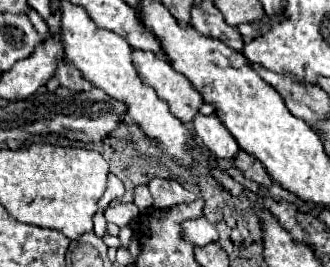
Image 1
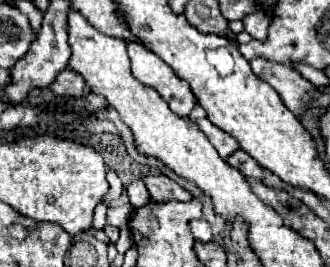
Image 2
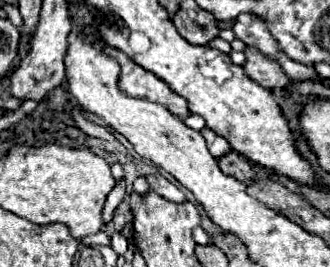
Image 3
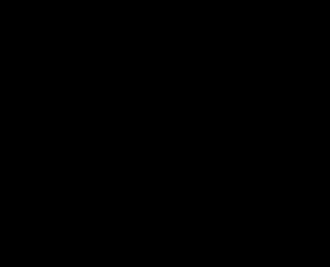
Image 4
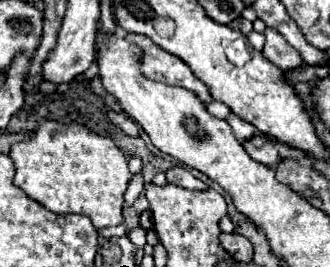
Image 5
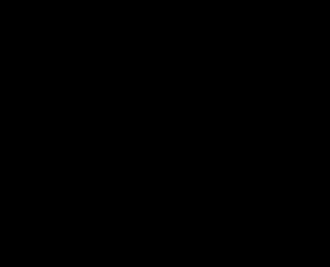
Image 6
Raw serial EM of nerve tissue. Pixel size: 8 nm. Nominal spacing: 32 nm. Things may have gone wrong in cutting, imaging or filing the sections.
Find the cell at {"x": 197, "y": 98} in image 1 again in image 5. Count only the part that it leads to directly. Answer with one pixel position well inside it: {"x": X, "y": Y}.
{"x": 169, "y": 69}

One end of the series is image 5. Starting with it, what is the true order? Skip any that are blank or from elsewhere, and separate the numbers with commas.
5, 3, 2, 1

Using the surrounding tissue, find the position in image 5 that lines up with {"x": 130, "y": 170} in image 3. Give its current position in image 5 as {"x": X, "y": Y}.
{"x": 149, "y": 168}

